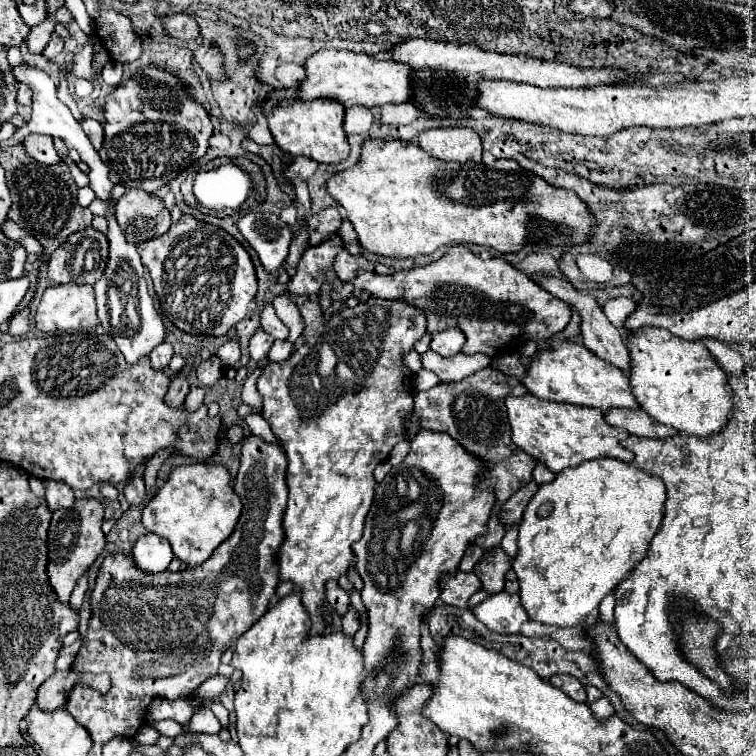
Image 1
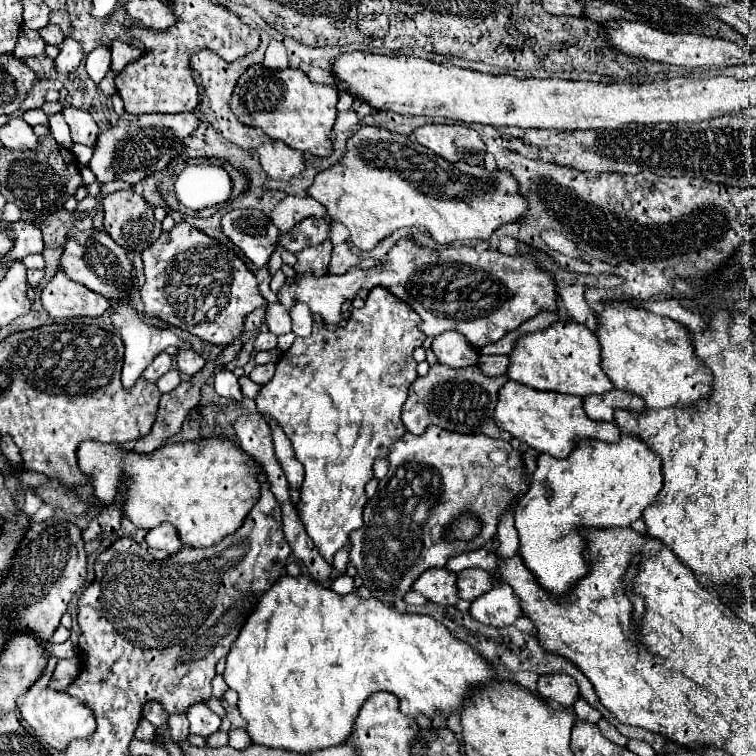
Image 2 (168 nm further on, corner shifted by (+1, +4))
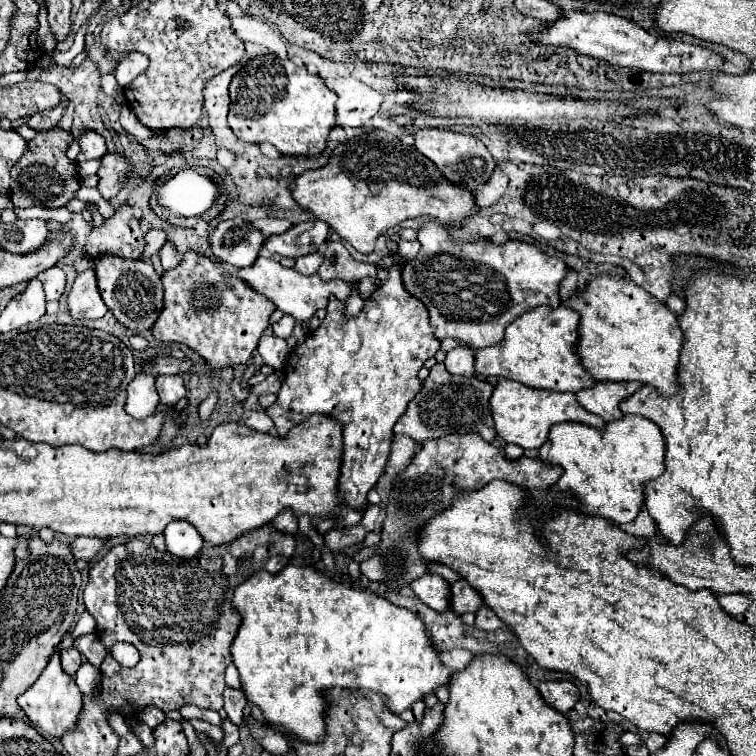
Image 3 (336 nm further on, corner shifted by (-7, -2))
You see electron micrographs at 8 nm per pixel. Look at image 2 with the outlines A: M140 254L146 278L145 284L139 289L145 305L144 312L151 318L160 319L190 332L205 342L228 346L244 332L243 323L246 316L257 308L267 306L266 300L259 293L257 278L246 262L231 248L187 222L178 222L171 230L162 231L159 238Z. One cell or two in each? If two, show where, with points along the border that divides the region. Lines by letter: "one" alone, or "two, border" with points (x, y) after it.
A: one

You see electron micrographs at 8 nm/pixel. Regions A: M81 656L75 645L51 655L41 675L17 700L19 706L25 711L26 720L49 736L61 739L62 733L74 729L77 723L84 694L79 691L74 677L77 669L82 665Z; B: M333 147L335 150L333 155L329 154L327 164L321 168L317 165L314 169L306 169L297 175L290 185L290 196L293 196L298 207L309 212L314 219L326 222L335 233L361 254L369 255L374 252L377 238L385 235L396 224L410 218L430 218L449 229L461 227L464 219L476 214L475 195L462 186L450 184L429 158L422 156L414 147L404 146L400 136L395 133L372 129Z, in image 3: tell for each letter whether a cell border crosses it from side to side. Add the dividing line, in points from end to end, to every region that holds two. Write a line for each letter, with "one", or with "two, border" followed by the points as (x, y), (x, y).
A: two, border (58, 653), (61, 666), (73, 677)
B: one

